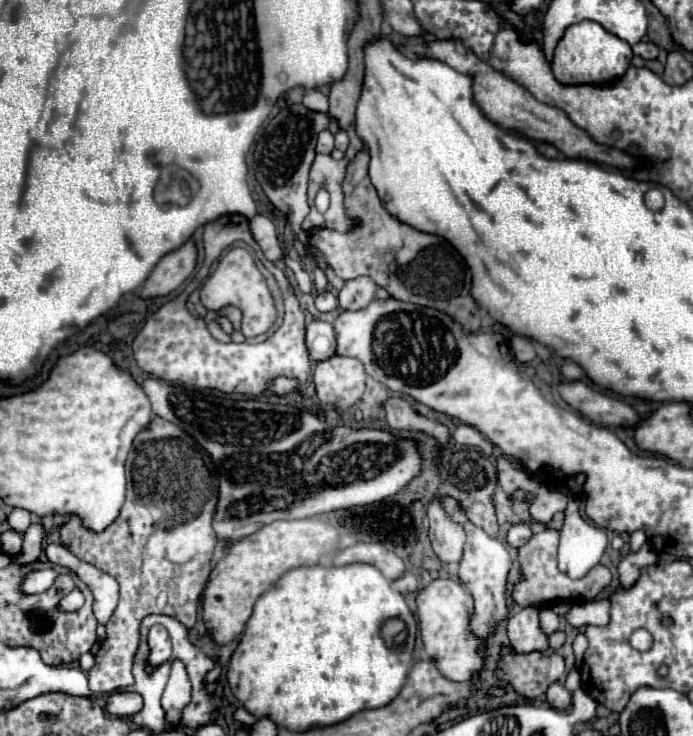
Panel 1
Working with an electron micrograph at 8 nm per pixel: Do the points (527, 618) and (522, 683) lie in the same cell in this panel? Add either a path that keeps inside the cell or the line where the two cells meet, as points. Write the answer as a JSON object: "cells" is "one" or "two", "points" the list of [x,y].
{"cells":"two","points":[[510,647],[513,648],[515,652],[518,653],[529,653],[534,652],[535,650],[540,650],[542,653],[548,653],[550,650]]}

